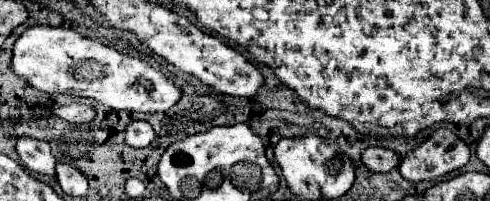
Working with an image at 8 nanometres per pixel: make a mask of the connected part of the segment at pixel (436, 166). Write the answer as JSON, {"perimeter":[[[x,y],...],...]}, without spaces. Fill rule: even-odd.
{"perimeter":[[[440,127],[400,161],[398,171],[404,179],[418,183],[464,167],[468,163],[468,157],[468,145],[450,129]]]}

